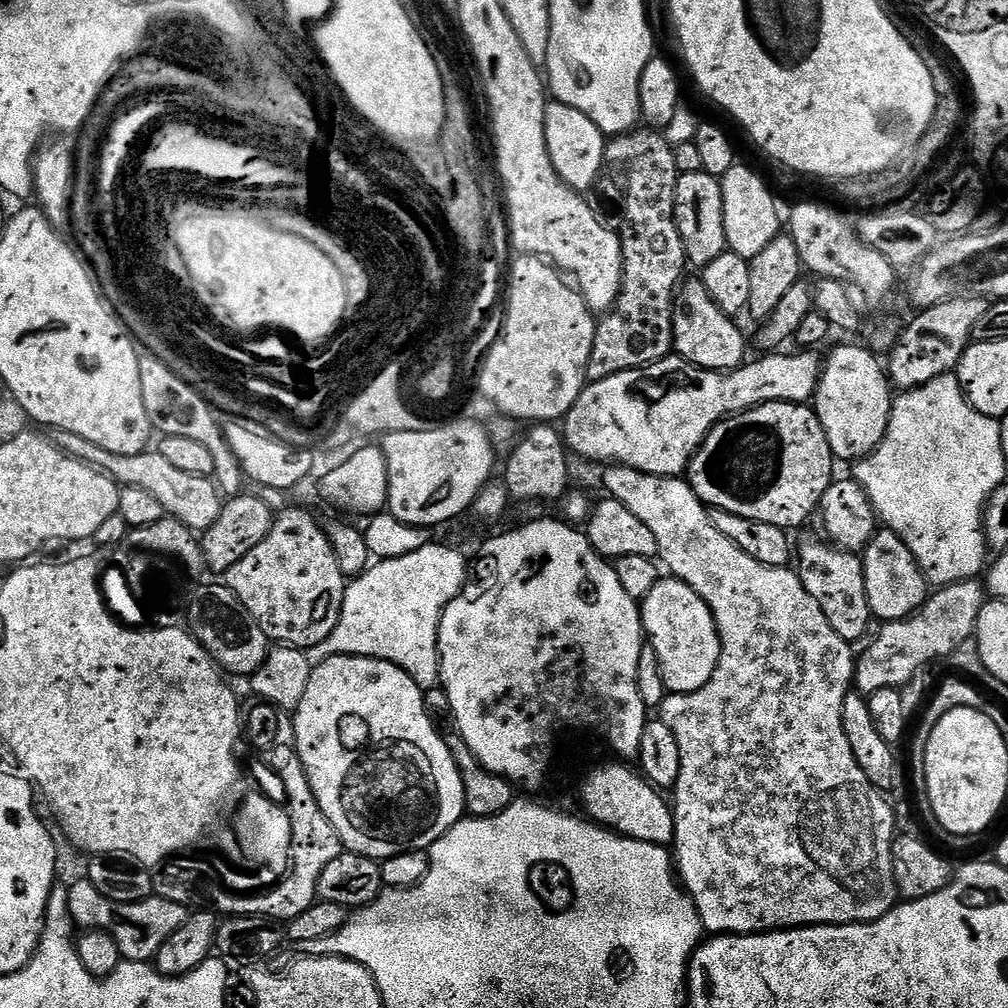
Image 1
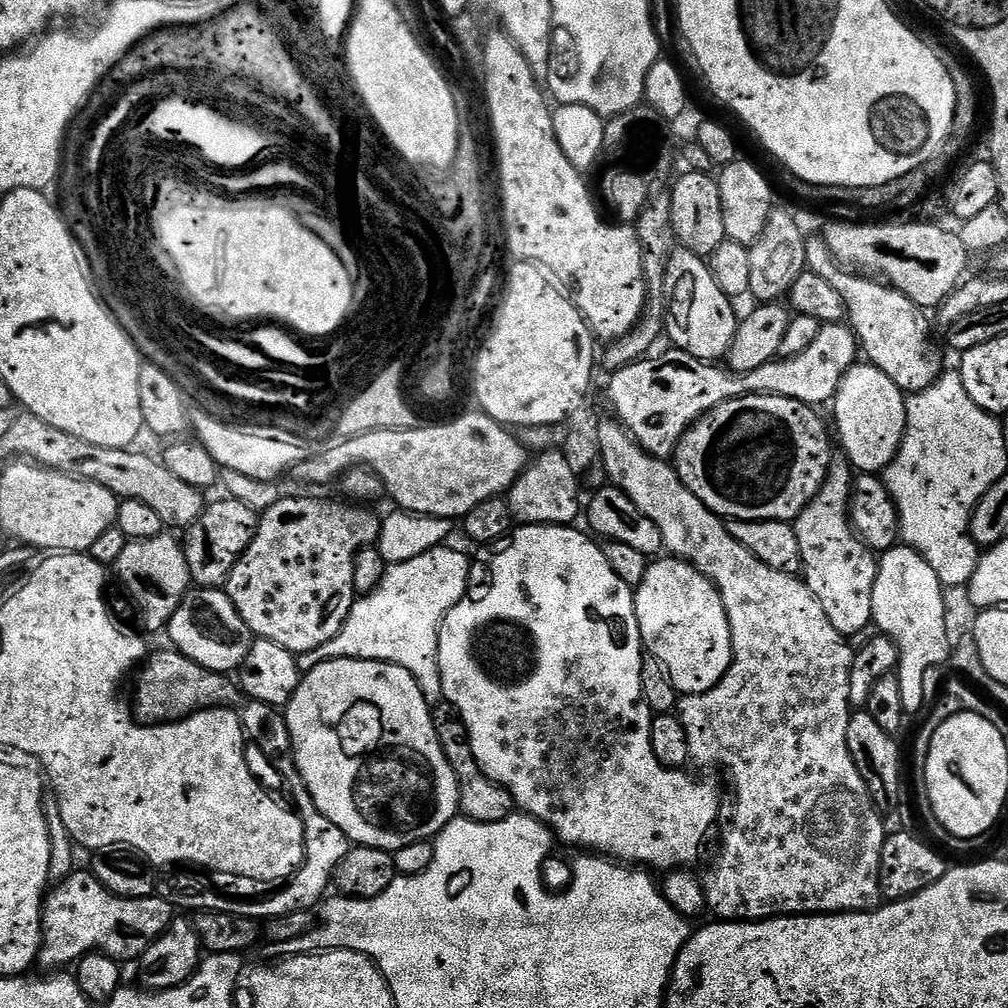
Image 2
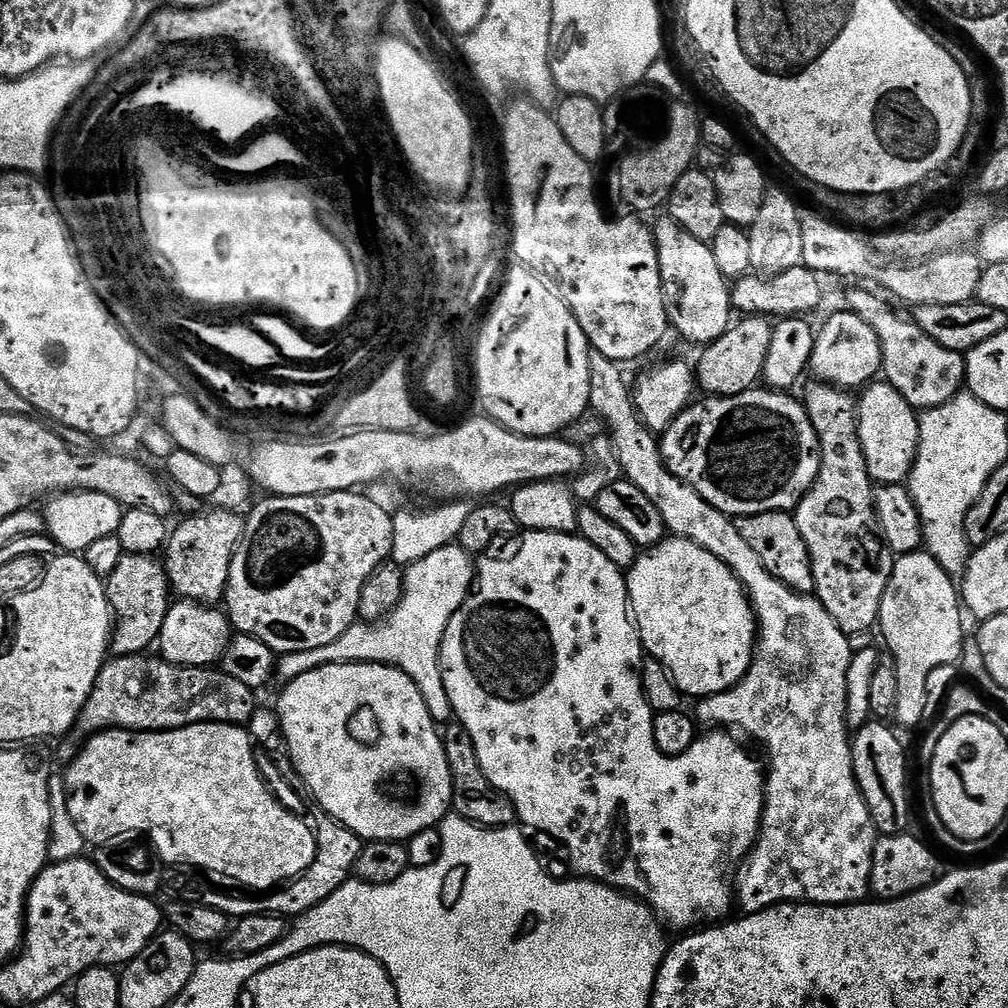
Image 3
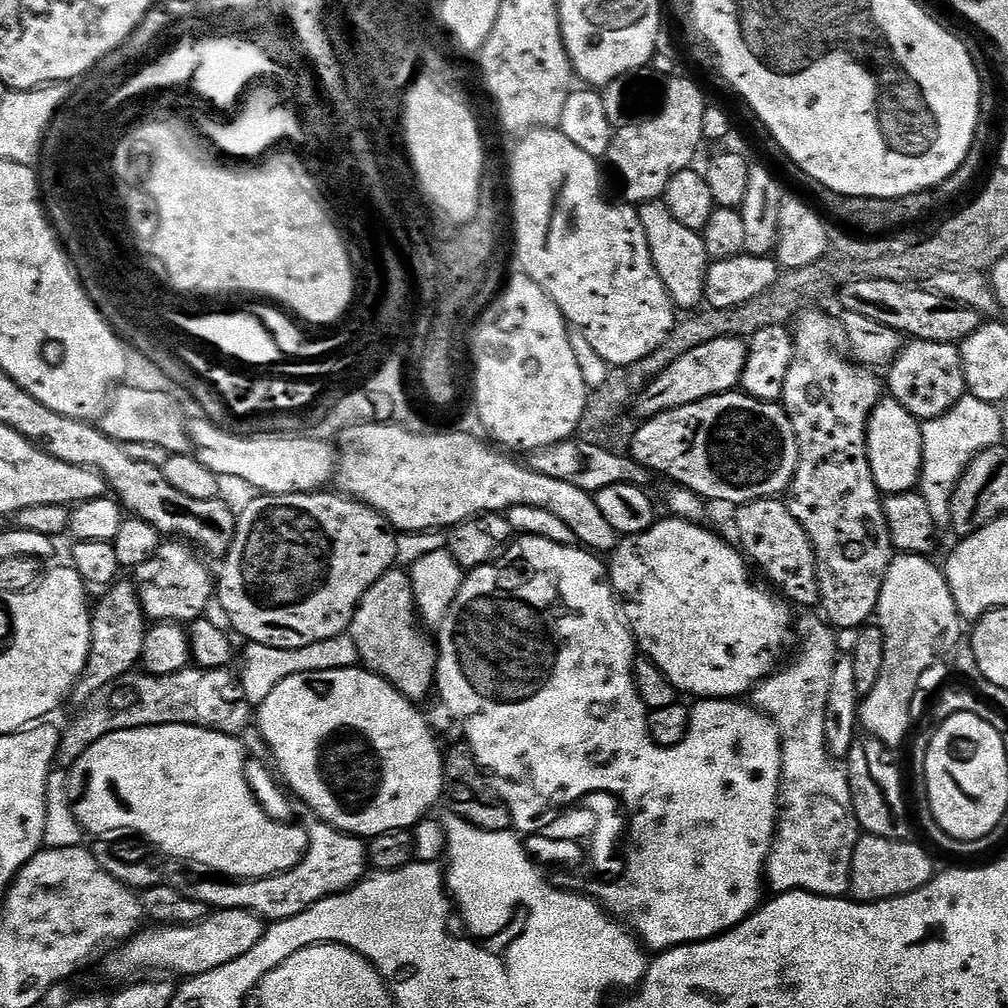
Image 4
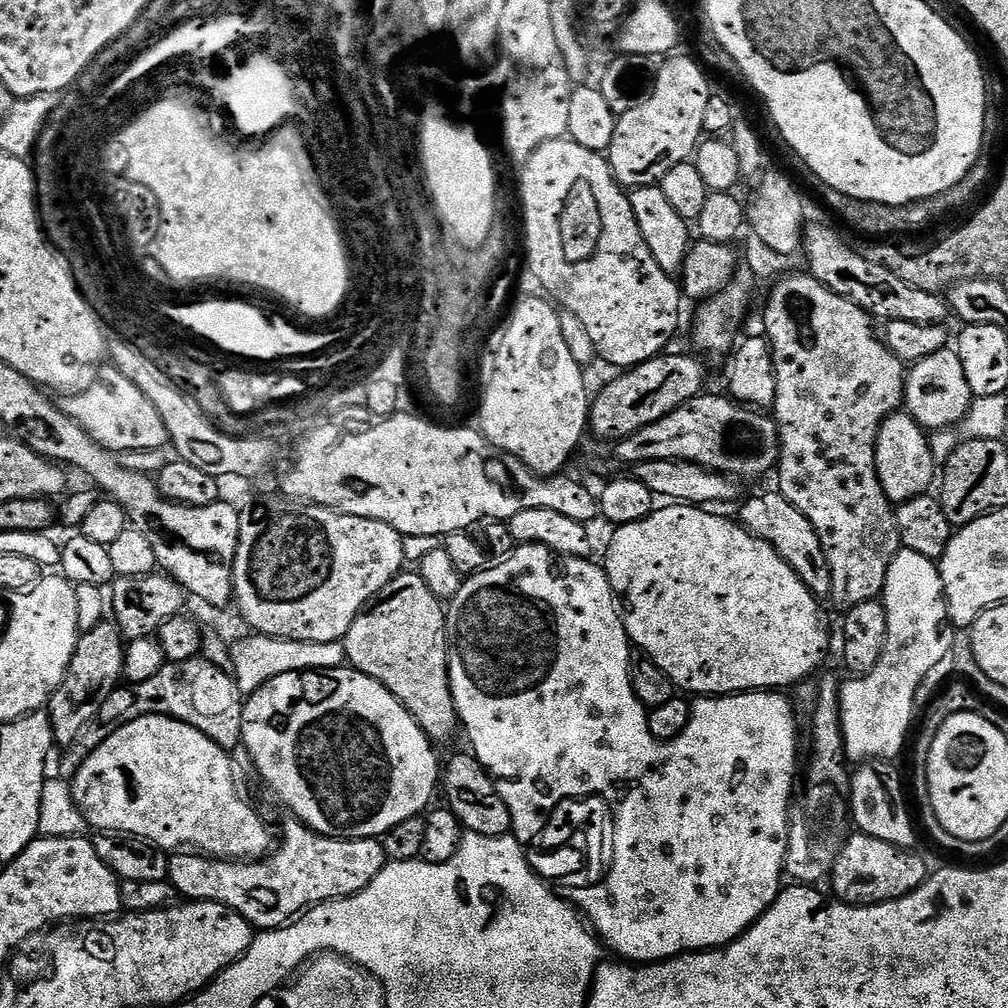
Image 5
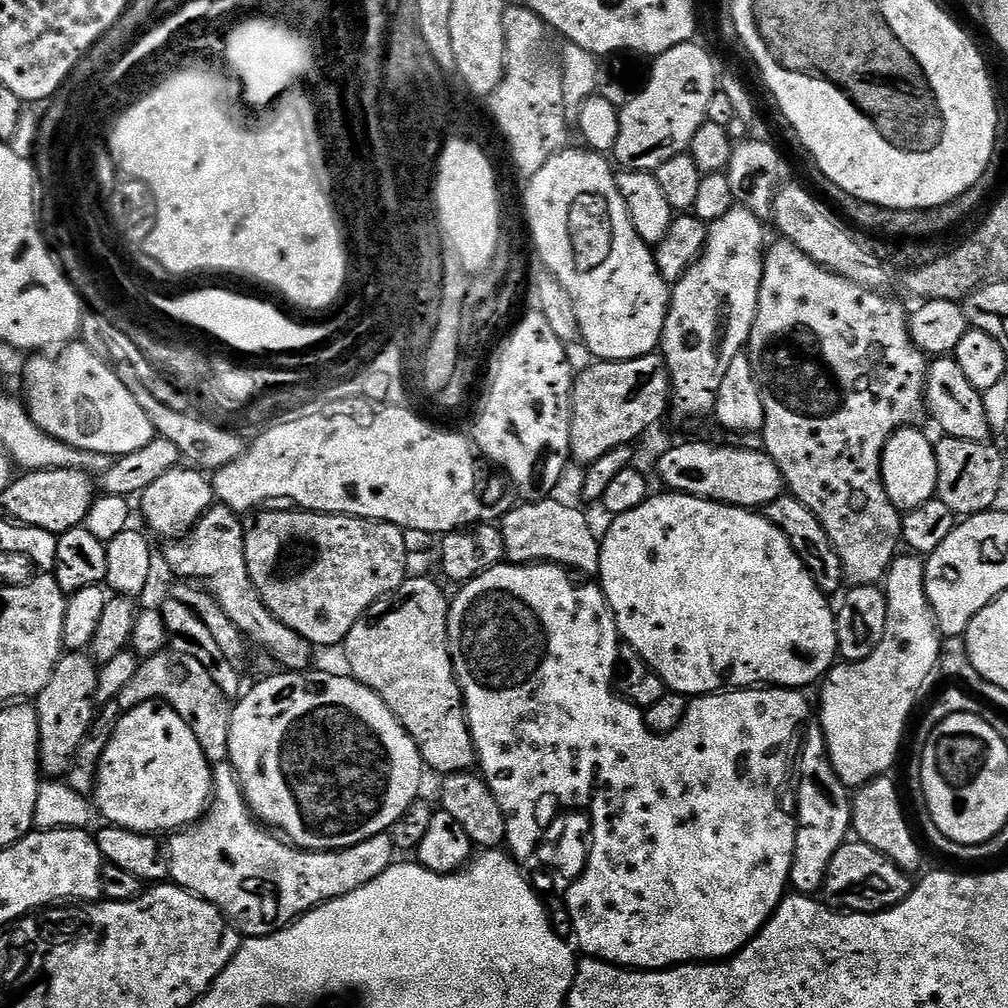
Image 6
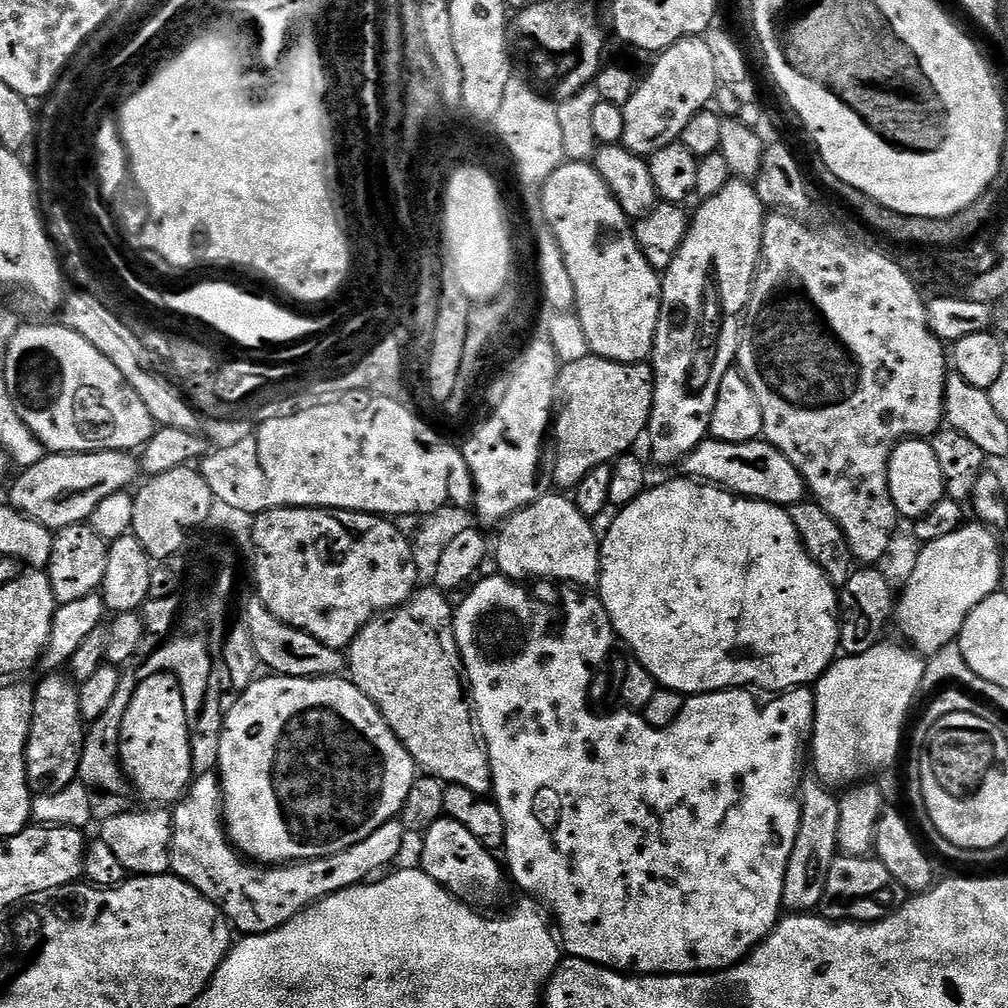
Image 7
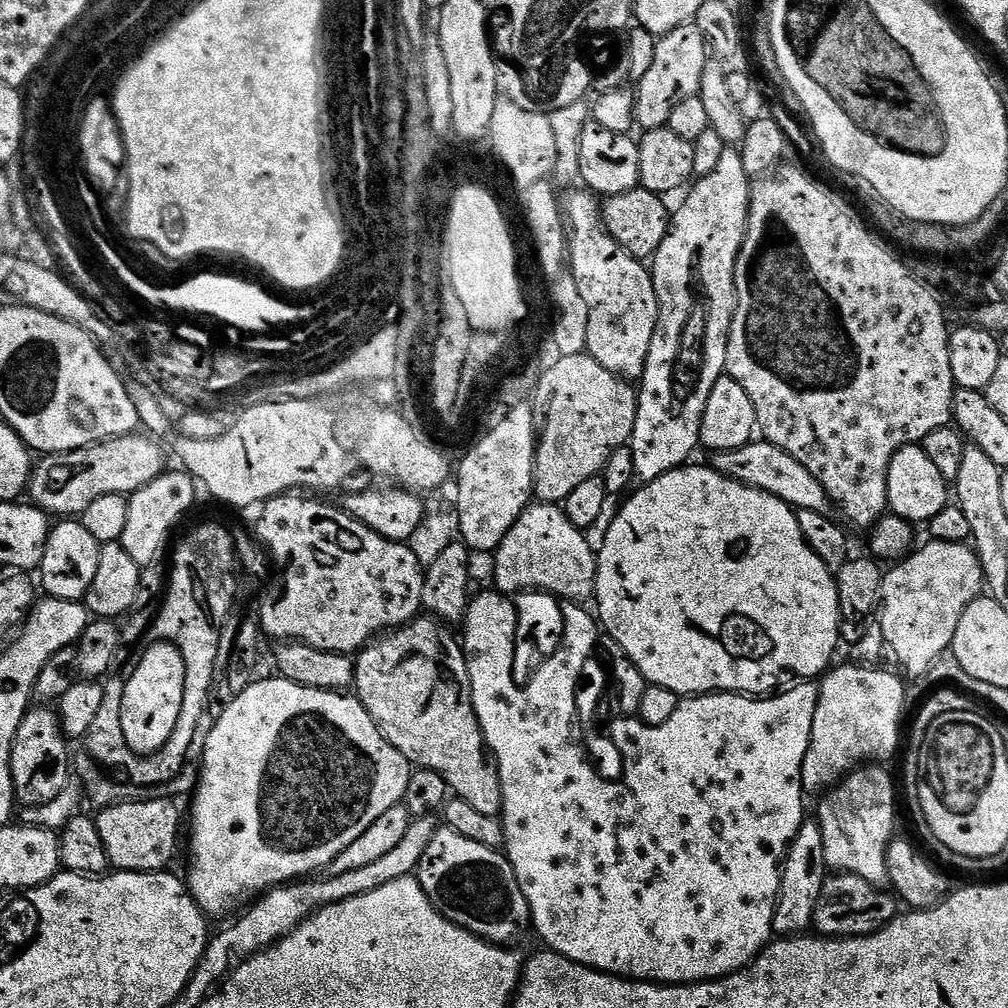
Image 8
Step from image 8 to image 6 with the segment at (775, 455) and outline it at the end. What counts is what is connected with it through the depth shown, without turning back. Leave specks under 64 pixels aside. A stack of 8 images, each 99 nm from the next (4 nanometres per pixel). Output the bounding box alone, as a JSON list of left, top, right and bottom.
[656,440,786,510]

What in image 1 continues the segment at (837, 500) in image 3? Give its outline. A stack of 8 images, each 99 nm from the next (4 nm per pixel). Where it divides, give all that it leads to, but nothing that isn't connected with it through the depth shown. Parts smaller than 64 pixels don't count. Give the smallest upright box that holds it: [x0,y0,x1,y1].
[798,540,874,642]

